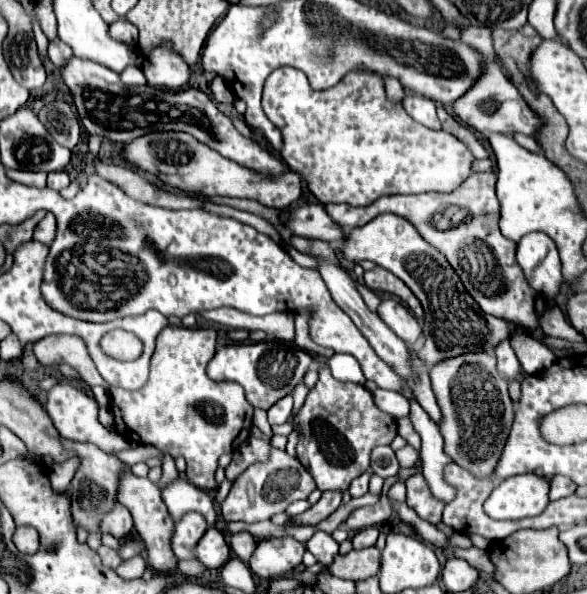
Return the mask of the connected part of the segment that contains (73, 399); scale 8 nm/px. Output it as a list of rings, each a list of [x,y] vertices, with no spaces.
[[[57,382],[49,394],[47,394],[47,404],[45,404],[47,414],[51,416],[57,432],[67,438],[67,440],[75,440],[75,442],[91,442],[95,446],[99,446],[101,450],[107,452],[115,452],[115,450],[123,450],[123,448],[133,448],[137,446],[135,442],[127,442],[121,434],[111,432],[107,428],[103,428],[97,420],[99,414],[99,404],[93,396],[85,394],[79,386],[75,386],[73,382]]]

